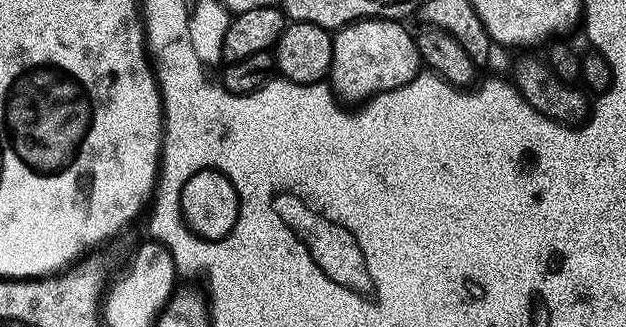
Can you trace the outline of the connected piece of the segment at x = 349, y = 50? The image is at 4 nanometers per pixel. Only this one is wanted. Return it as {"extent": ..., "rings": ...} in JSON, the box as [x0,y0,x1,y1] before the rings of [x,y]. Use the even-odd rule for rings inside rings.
{"extent":[327,19,422,105],"rings":[[[357,19],[333,34],[332,64],[327,78],[337,100],[359,105],[374,95],[406,85],[421,74],[422,60],[416,40],[413,32],[408,32],[404,26],[403,22],[394,19]]]}

